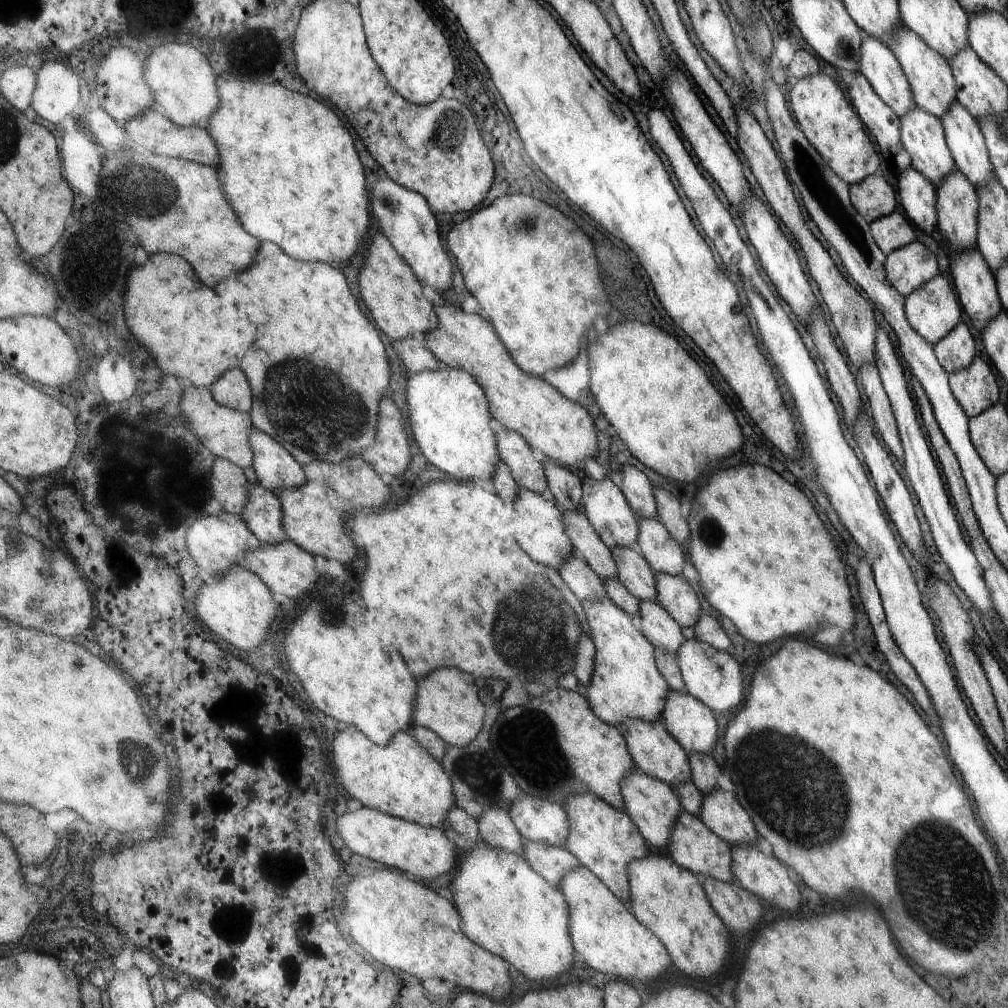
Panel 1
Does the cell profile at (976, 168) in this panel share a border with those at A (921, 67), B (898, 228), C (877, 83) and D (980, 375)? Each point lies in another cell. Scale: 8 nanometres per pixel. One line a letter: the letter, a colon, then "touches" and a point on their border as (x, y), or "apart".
A: touches (948, 108)
B: apart
C: apart
D: apart

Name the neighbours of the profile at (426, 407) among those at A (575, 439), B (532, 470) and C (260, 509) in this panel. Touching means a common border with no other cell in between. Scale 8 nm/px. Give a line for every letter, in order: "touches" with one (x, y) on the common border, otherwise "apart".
A: touches (467, 372)
B: touches (497, 448)
C: apart

